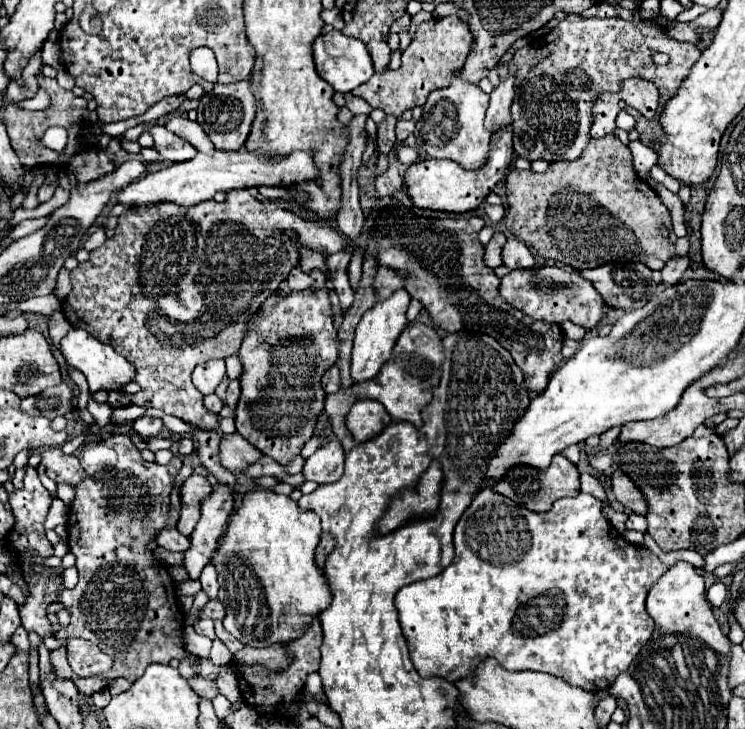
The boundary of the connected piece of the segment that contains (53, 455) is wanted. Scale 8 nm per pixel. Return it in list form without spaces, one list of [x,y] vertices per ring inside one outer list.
[[[60,448],[46,450],[42,454],[42,464],[46,466],[48,478],[52,478],[54,482],[68,482],[68,484],[76,486],[84,476],[84,470],[82,470],[78,458],[66,456]]]

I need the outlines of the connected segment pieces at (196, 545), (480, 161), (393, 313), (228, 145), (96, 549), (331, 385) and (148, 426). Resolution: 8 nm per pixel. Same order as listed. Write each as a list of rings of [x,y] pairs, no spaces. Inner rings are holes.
[[[218,484],[218,488],[202,502],[202,518],[190,536],[192,546],[184,552],[184,568],[188,570],[190,580],[200,578],[202,568],[212,560],[212,554],[224,536],[224,526],[234,506],[232,494],[234,488]]]
[[[460,72],[452,76],[452,84],[442,90],[434,90],[424,104],[422,128],[416,126],[416,142],[426,150],[430,158],[448,158],[466,170],[478,170],[486,164],[490,152],[490,132],[484,128],[484,116],[488,106],[488,94],[478,86],[460,78]]]
[[[396,290],[388,300],[374,304],[374,308],[370,308],[358,328],[356,328],[356,336],[354,336],[354,350],[352,350],[352,380],[354,382],[366,382],[378,376],[378,370],[382,368],[384,362],[390,360],[392,348],[402,332],[402,328],[406,326],[406,310],[410,304],[410,294],[406,290]]]
[[[250,82],[216,84],[212,92],[204,94],[198,108],[198,124],[206,130],[210,140],[218,150],[240,150],[250,134],[250,126],[256,116],[254,96],[250,92]]]
[[[110,436],[110,438],[106,438],[106,440],[100,440],[98,444],[88,444],[88,446],[84,446],[84,450],[82,452],[112,452],[112,460],[100,460],[96,466],[90,466],[90,468],[86,468],[86,478],[76,486],[76,498],[74,498],[74,502],[72,502],[72,506],[70,506],[70,512],[68,512],[68,544],[70,544],[70,552],[76,556],[76,568],[78,568],[78,586],[74,588],[74,590],[62,590],[60,592],[60,596],[58,596],[58,600],[62,600],[62,604],[70,610],[70,614],[72,614],[72,622],[70,622],[70,626],[68,628],[62,628],[62,644],[66,642],[66,638],[72,638],[72,636],[80,636],[80,638],[86,638],[86,640],[90,640],[90,642],[94,642],[100,650],[104,650],[106,654],[112,654],[114,656],[114,666],[106,672],[106,674],[98,674],[98,676],[92,676],[92,678],[78,678],[78,674],[74,674],[72,672],[72,668],[70,668],[70,664],[68,664],[68,660],[66,660],[66,650],[56,650],[56,652],[52,652],[50,654],[50,658],[52,658],[52,664],[54,664],[54,670],[56,670],[56,674],[58,674],[58,678],[62,678],[62,680],[70,680],[70,682],[74,682],[74,686],[78,688],[78,692],[80,694],[88,694],[88,696],[92,696],[94,692],[100,692],[100,690],[104,690],[104,688],[108,688],[108,684],[112,682],[112,680],[116,680],[116,678],[126,678],[126,680],[130,680],[130,682],[134,682],[134,680],[138,680],[142,674],[144,674],[144,670],[146,670],[146,666],[150,664],[150,662],[158,662],[158,664],[168,664],[172,658],[176,658],[176,660],[182,660],[184,656],[186,656],[186,650],[184,650],[184,642],[182,642],[182,628],[184,628],[184,612],[182,612],[182,608],[180,608],[180,604],[178,604],[178,588],[174,586],[174,582],[170,580],[170,576],[168,576],[168,570],[166,570],[166,564],[162,564],[162,562],[158,562],[154,556],[152,556],[152,552],[150,550],[146,550],[146,544],[156,536],[156,532],[160,530],[160,528],[164,528],[166,526],[166,522],[168,522],[168,504],[166,504],[166,480],[170,482],[170,478],[168,478],[168,470],[172,468],[172,474],[176,476],[178,472],[180,472],[180,468],[182,468],[182,460],[180,460],[180,456],[174,456],[172,458],[172,462],[174,462],[174,466],[172,464],[168,464],[168,466],[160,466],[160,464],[152,464],[152,462],[146,462],[144,458],[142,458],[142,454],[140,454],[140,450],[134,446],[134,442],[128,438],[128,436]],[[98,472],[104,472],[104,478],[102,480],[94,480],[94,476],[92,474],[98,474]]]
[[[332,366],[332,368],[322,376],[322,388],[324,388],[328,394],[342,390],[342,386],[340,386],[340,372],[338,372],[336,366]]]
[[[142,416],[142,418],[134,420],[134,424],[132,424],[132,428],[142,436],[158,436],[162,426],[164,424],[160,418],[150,418],[150,416]]]

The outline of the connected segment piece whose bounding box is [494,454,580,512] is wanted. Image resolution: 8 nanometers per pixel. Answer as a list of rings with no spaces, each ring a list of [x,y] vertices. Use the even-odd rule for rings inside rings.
[[[558,454],[552,460],[552,464],[550,464],[548,470],[536,470],[536,468],[530,468],[530,466],[512,468],[504,480],[500,480],[500,482],[494,484],[494,490],[498,494],[504,494],[506,498],[514,500],[516,504],[528,508],[528,510],[546,512],[546,510],[550,510],[550,506],[558,498],[576,496],[580,492],[580,472],[578,472],[578,468],[572,462],[568,462],[562,454]]]

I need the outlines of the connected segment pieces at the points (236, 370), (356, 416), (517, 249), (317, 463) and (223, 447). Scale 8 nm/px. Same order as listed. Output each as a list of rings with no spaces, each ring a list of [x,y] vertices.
[[[236,354],[226,360],[226,366],[228,366],[228,372],[226,374],[228,374],[230,380],[236,380],[236,378],[242,376],[242,362],[240,362],[240,358]]]
[[[358,400],[346,420],[348,430],[354,436],[356,444],[362,444],[374,436],[378,436],[386,426],[392,424],[390,414],[386,408],[376,400]]]
[[[508,238],[506,246],[502,250],[502,258],[504,258],[504,266],[508,266],[510,270],[536,268],[536,262],[534,262],[530,248],[516,238]]]
[[[332,438],[324,448],[318,448],[304,464],[306,480],[318,484],[332,484],[344,474],[344,450],[338,438]]]
[[[224,434],[220,442],[220,464],[234,474],[240,474],[244,468],[254,464],[262,454],[250,446],[240,434]]]

